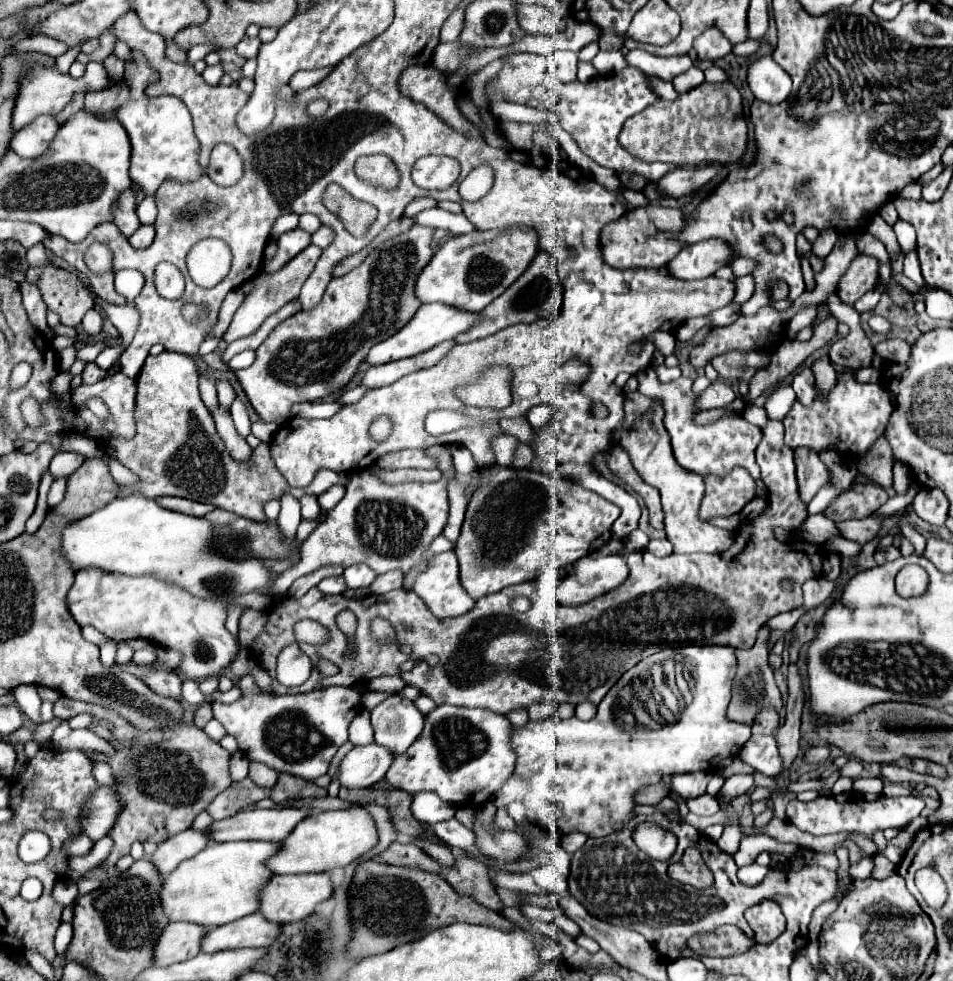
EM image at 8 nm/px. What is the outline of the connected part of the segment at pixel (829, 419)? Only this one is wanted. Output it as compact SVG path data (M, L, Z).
M853 370L837 374L837 386L825 396L825 400L821 400L819 396L821 390L817 390L817 396L811 406L803 406L799 400L795 400L793 408L783 420L785 444L793 450L799 446L807 446L815 452L831 448L845 458L863 456L877 442L877 438L885 434L885 426L889 424L891 412L895 410L895 398L891 392L887 394L881 384L857 382Z

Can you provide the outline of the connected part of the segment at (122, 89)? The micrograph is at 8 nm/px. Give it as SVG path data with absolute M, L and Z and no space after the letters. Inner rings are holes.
M115 84L105 90L89 90L85 94L85 112L107 112L117 110L129 98L127 86Z

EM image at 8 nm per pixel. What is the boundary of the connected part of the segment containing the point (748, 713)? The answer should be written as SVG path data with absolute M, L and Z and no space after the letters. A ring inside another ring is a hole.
M761 628L757 634L757 642L753 648L749 650L735 650L735 658L737 658L737 674L733 678L733 698L729 702L727 708L727 718L753 726L757 712L761 712L763 708L773 708L777 712L781 712L783 708L783 700L781 700L781 692L777 688L775 676L773 676L773 668L769 666L769 630Z

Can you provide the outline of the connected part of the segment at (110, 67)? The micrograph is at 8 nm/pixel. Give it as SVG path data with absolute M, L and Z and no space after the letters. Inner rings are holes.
M111 54L111 56L105 58L103 64L105 64L105 70L109 72L111 78L123 80L123 70L125 70L125 62L123 62L123 60L119 60L115 54Z

